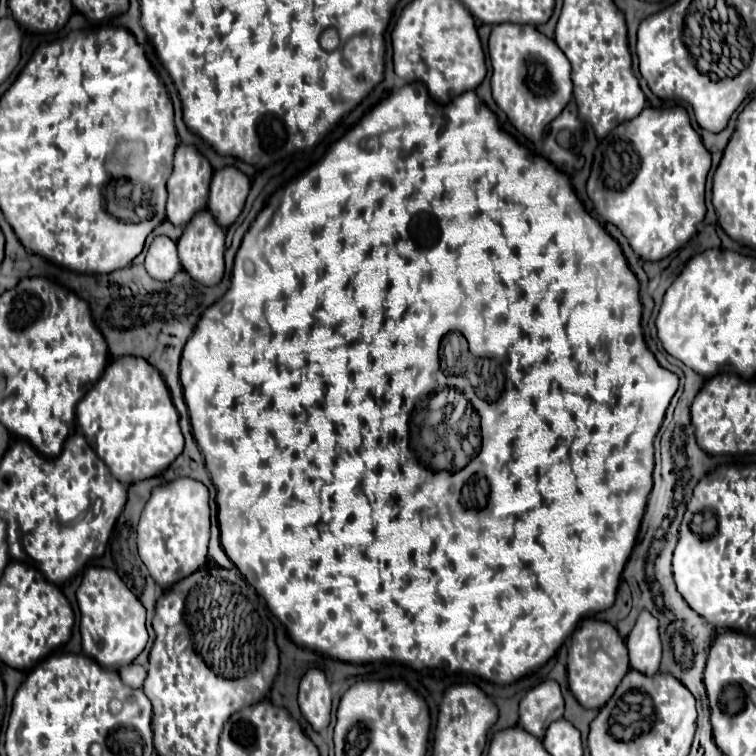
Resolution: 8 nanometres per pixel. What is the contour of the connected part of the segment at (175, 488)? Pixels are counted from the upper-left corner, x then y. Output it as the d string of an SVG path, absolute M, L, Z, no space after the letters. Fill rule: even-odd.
M176 479L160 485L152 491L146 503L140 523L138 523L138 553L144 561L150 577L162 585L170 587L176 581L192 575L206 563L210 541L210 505L208 489L200 481Z

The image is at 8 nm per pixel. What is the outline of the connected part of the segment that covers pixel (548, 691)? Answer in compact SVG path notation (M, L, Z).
M544 681L536 685L520 701L522 729L536 735L538 739L544 737L552 721L562 719L562 713L564 713L564 699L556 681Z

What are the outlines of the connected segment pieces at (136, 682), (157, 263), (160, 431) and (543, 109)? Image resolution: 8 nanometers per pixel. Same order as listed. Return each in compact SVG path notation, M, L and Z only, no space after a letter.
M130 663L130 665L122 667L118 673L120 673L120 679L122 679L128 687L140 689L140 687L144 685L144 679L146 679L146 669L144 669L142 665Z
M164 235L156 237L148 247L144 267L152 279L170 281L182 269L176 255L176 243Z
M140 357L114 359L106 367L100 381L78 403L76 419L78 419L78 427L82 429L86 441L92 445L92 449L98 453L98 457L108 465L110 473L124 485L162 475L164 469L168 469L168 465L184 449L184 437L180 433L178 411L172 405L168 387L164 385L164 379L160 377L160 373L148 361L144 361Z
M494 25L488 51L492 63L492 97L496 105L526 139L538 143L546 125L562 113L572 97L568 59L554 41L532 25Z

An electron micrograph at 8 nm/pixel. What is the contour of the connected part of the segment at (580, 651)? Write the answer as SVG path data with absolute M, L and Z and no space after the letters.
M584 619L576 633L572 633L572 643L568 649L568 685L576 701L584 709L600 709L600 705L612 697L612 689L620 685L620 677L624 677L628 669L628 649L618 631L606 621Z

